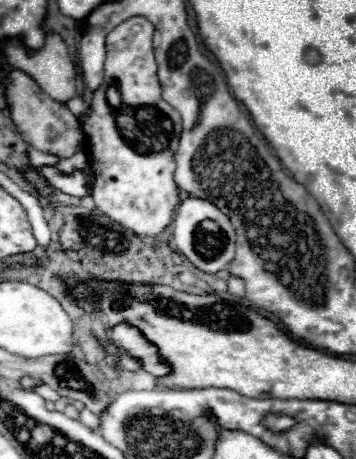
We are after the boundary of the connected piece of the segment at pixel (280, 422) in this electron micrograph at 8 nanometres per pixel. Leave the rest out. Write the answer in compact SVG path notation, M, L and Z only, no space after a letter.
M269 414L269 416L263 420L263 424L265 424L267 428L271 428L273 432L285 432L285 430L289 430L289 428L293 426L293 418L283 416L283 414Z

